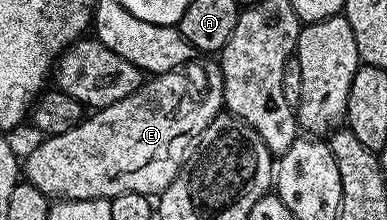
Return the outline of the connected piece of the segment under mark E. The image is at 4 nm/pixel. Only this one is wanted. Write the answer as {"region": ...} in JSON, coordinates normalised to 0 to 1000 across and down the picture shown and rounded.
{"region":[[[548,277],[548,286],[532,291],[527,341],[486,318],[496,314],[468,314],[439,332],[419,332],[416,341],[395,341],[380,368],[364,377],[357,409],[336,423],[336,441],[315,441],[315,459],[295,459],[295,477],[240,500],[191,586],[181,586],[171,605],[150,605],[147,614],[106,627],[101,636],[106,650],[75,695],[72,727],[67,718],[59,727],[59,809],[70,827],[85,832],[98,859],[109,859],[114,886],[145,914],[168,905],[276,905],[287,914],[315,877],[357,877],[385,895],[411,891],[416,868],[424,868],[444,836],[460,782],[475,773],[475,750],[486,736],[491,691],[504,673],[517,609],[543,568],[543,550],[556,523],[571,518],[579,486],[579,355],[568,327],[566,282]]]}

